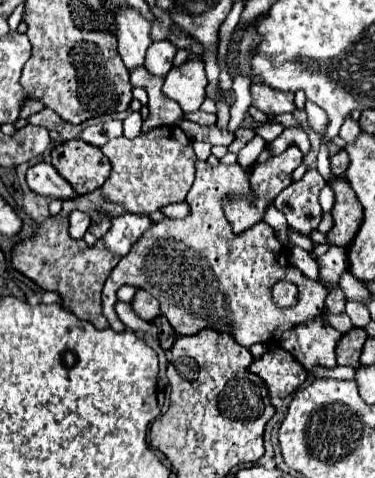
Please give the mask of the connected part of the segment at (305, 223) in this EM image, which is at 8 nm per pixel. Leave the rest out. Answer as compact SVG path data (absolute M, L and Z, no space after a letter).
M309 169L299 181L283 189L273 205L287 217L287 223L293 231L309 237L321 223L323 211L319 205L319 191L325 185L317 169Z

